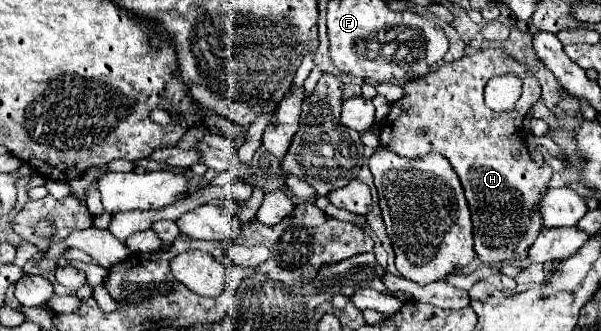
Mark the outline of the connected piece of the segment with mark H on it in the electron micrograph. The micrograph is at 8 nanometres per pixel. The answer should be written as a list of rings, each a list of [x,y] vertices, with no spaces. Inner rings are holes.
[[[484,49],[460,61],[444,63],[424,79],[402,85],[404,97],[392,103],[390,113],[380,123],[382,147],[400,157],[416,159],[426,153],[442,153],[460,177],[472,223],[474,251],[482,263],[524,259],[526,249],[542,229],[538,199],[552,177],[548,165],[538,167],[520,139],[522,119],[540,99],[540,85],[526,67],[506,57],[500,49]],[[512,73],[522,79],[522,95],[512,111],[496,113],[484,105],[484,87],[496,77]]]

